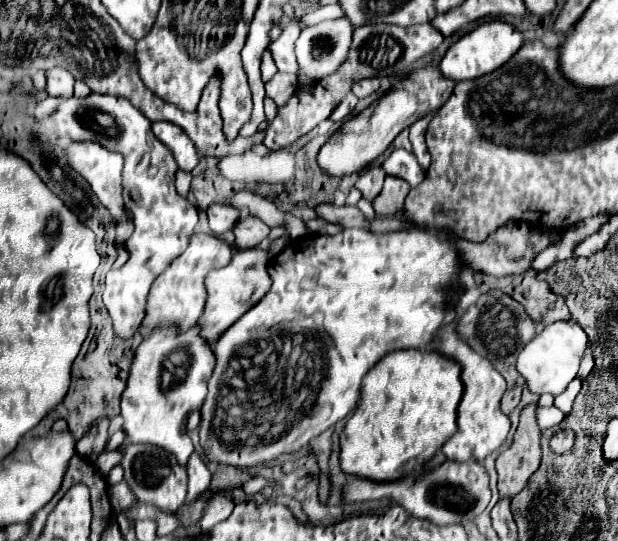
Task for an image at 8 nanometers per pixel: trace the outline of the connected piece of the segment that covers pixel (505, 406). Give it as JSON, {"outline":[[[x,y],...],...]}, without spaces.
{"outline":[[[520,386],[504,392],[504,396],[502,396],[502,410],[504,410],[504,414],[508,414],[508,416],[512,414],[512,410],[514,410],[514,408],[518,406],[518,402],[520,402],[520,394],[522,394],[522,388],[520,388]]]}

